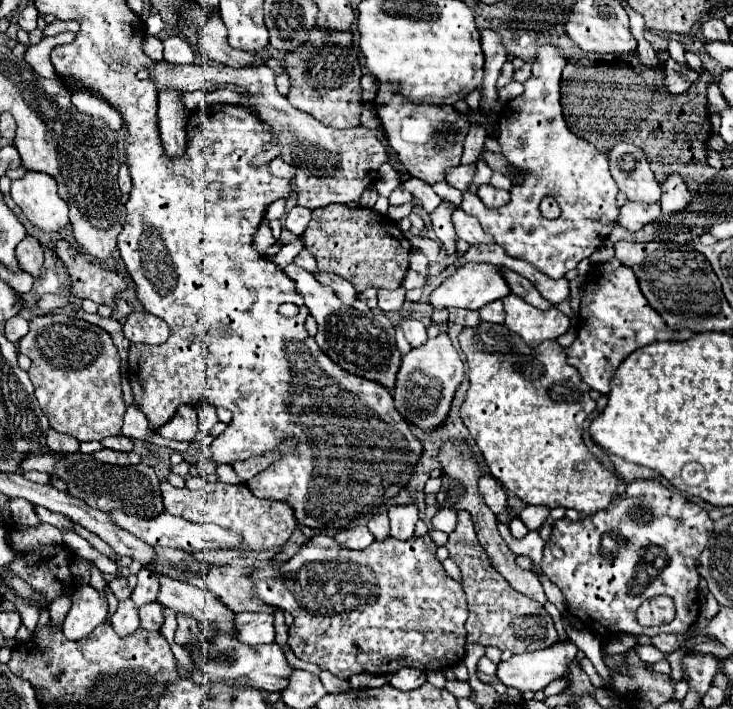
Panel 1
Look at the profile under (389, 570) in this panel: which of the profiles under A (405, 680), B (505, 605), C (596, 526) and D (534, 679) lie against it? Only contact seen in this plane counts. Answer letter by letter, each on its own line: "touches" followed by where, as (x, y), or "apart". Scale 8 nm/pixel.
A: touches (408, 666)
B: touches (467, 611)
C: apart
D: apart

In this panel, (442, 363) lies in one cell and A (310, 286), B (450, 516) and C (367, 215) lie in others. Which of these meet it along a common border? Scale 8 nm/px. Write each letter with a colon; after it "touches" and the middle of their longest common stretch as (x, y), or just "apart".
A: touches (397, 374)
B: apart
C: apart

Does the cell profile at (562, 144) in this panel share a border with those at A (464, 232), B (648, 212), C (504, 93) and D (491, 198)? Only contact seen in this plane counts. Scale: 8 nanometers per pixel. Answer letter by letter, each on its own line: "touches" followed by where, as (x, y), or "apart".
A: touches (478, 222)
B: touches (619, 216)
C: touches (518, 95)
D: touches (494, 207)

